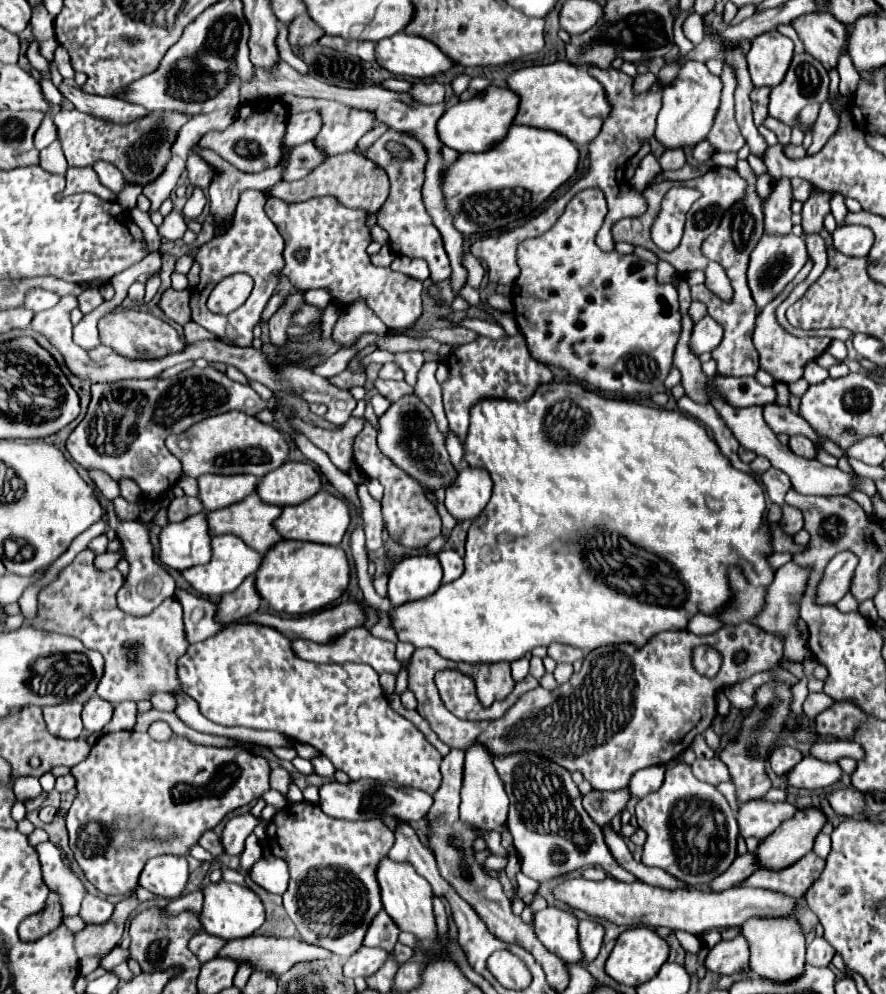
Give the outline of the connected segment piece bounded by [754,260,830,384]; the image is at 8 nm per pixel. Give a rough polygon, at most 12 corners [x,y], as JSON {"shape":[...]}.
{"shape":[[804,264],[756,318],[760,368],[778,382],[802,378],[804,364],[830,338],[796,338],[778,324],[776,308],[812,270]]}

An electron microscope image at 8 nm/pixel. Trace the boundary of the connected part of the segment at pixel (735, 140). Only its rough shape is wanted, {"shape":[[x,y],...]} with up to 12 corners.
{"shape":[[722,72],[722,106],[708,134],[716,150],[738,152],[744,138],[734,120],[736,78]]}

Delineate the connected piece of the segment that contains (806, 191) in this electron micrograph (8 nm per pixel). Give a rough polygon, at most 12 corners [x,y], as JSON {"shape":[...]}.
{"shape":[[802,178],[791,179],[794,200],[805,202],[814,186]]}

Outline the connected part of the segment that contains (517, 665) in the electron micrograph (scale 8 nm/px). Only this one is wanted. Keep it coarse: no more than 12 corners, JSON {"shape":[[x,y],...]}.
{"shape":[[528,658],[512,662],[514,680],[522,680],[528,674]]}

